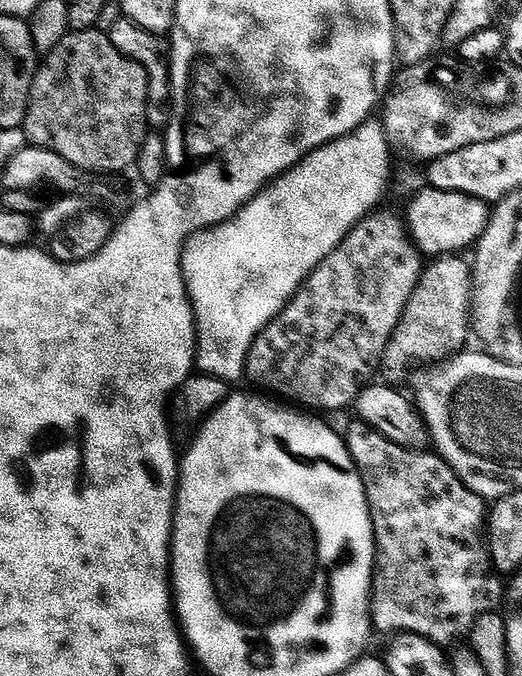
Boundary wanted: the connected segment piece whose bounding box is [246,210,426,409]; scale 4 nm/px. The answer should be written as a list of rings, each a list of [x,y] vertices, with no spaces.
[[[381,210],[373,211],[371,214],[364,217],[360,223],[356,224],[348,233],[343,242],[337,246],[328,257],[313,268],[312,273],[308,275],[307,280],[300,285],[300,289],[293,296],[292,301],[278,313],[267,328],[258,334],[258,338],[252,344],[252,348],[248,351],[248,363],[246,365],[247,379],[252,379],[256,384],[269,384],[274,391],[277,392],[277,397],[283,398],[288,402],[296,402],[292,400],[301,400],[309,409],[312,408],[344,408],[353,403],[357,393],[359,393],[362,385],[369,379],[368,375],[377,371],[380,363],[380,355],[391,336],[395,332],[395,328],[399,324],[399,320],[404,312],[404,307],[407,305],[408,299],[414,294],[415,287],[418,286],[420,273],[425,270],[426,264],[422,259],[421,251],[415,246],[406,229],[406,224],[403,219],[400,220],[392,212],[380,212]]]

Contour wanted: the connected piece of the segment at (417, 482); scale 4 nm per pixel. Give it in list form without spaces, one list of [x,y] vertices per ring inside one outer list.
[[[363,420],[353,421],[346,431],[348,453],[364,483],[376,535],[376,570],[372,573],[370,601],[373,629],[377,633],[421,636],[441,646],[456,644],[471,633],[482,614],[497,611],[506,600],[506,584],[492,573],[493,557],[486,539],[486,501],[471,492],[435,451],[404,447]]]

